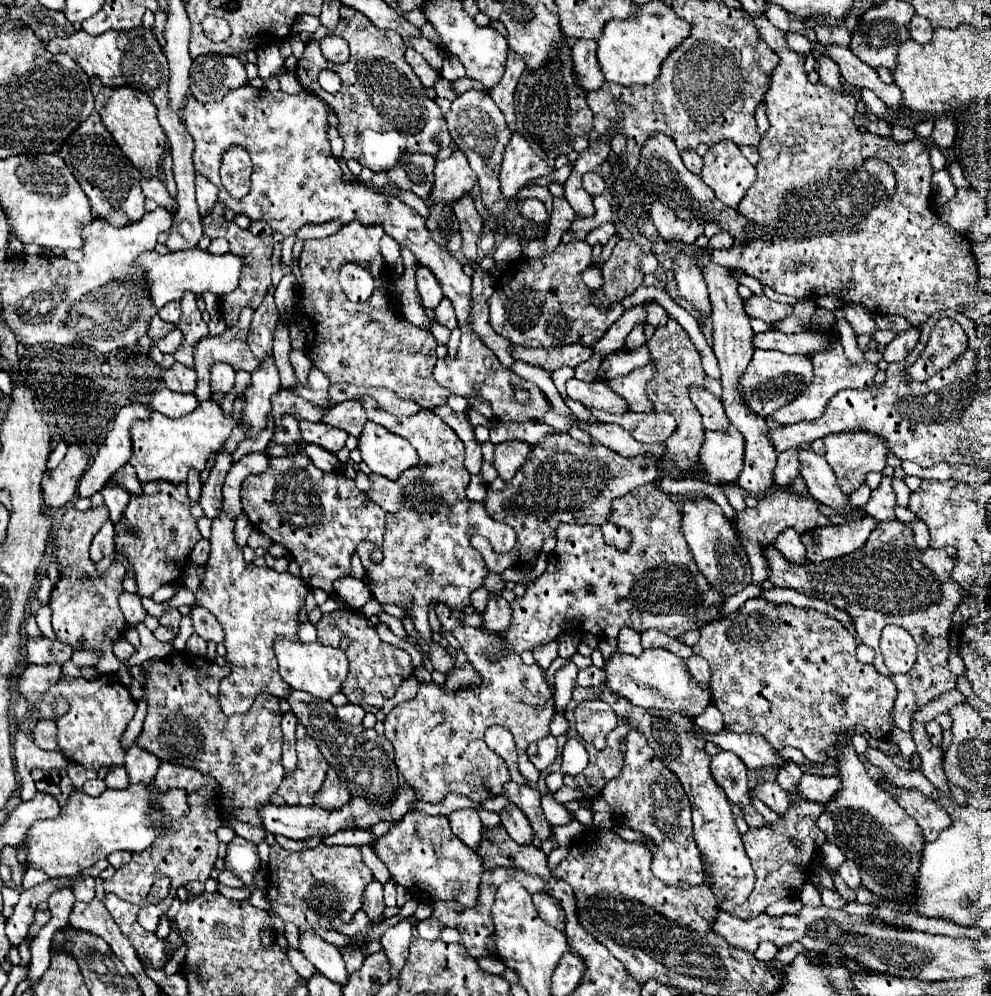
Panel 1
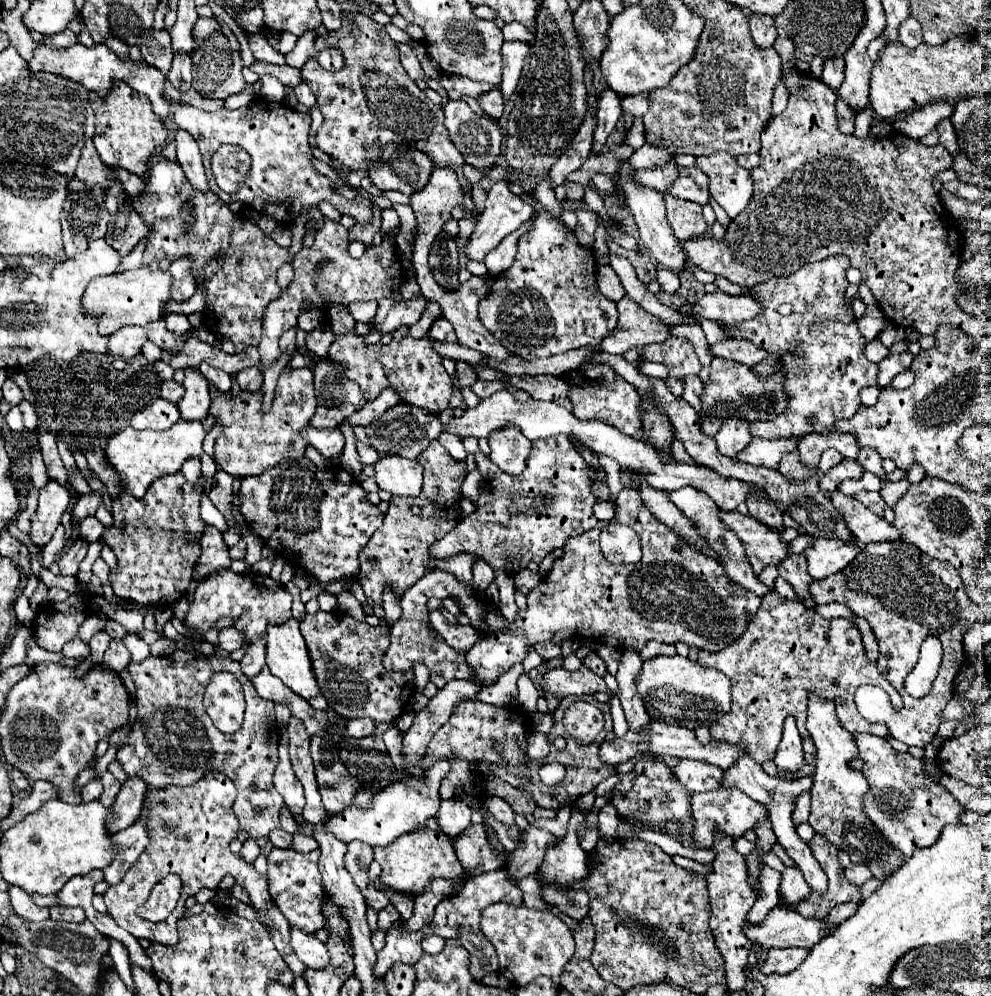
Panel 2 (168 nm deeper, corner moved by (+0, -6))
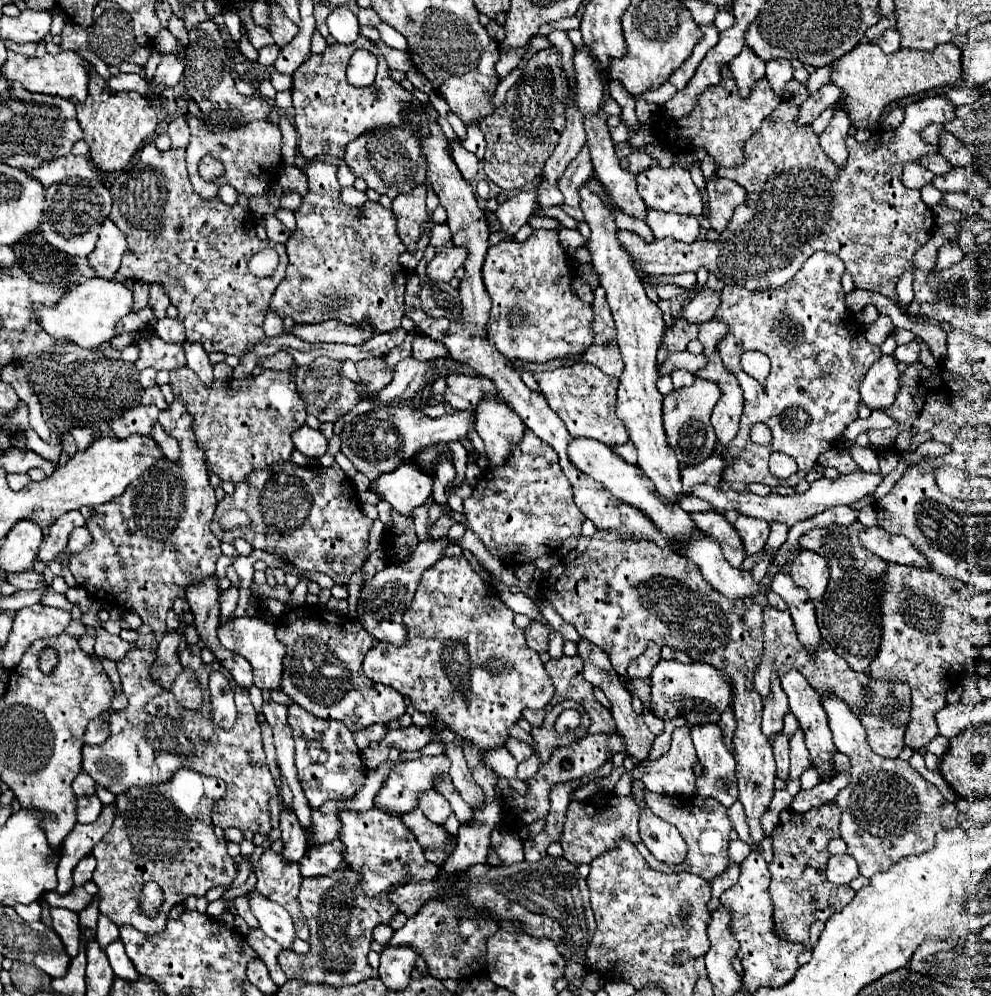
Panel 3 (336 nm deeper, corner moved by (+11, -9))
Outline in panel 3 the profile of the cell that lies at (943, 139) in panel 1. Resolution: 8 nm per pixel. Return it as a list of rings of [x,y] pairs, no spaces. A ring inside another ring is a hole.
[[[943,132],[941,134],[941,142],[939,142],[939,152],[953,164],[953,166],[971,166],[973,164],[973,156],[969,154],[967,146],[963,142],[959,142],[953,134]]]

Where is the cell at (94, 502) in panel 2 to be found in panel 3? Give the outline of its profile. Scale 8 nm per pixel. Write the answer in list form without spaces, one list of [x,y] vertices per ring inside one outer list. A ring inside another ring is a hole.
[[[73,510],[63,514],[51,528],[49,532],[43,536],[43,542],[39,546],[39,560],[43,560],[45,564],[55,560],[67,546],[67,538],[73,532],[73,528],[77,526],[85,526],[85,518],[81,516],[81,512]]]

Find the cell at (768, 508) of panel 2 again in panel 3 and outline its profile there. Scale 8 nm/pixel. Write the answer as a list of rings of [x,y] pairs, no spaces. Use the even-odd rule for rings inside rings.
[[[739,516],[739,520],[733,526],[739,532],[741,542],[745,546],[745,558],[763,550],[765,542],[767,542],[767,536],[769,536],[769,524],[765,520]]]

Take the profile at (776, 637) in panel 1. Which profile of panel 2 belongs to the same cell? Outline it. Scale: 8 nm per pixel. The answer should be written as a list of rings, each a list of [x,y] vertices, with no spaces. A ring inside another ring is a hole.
[[[770,591],[762,597],[762,605],[758,609],[758,613],[754,615],[754,619],[748,621],[748,627],[744,629],[744,635],[740,635],[740,639],[736,639],[734,643],[730,643],[728,647],[724,647],[718,653],[710,653],[700,649],[698,651],[698,663],[702,667],[712,667],[722,671],[726,677],[730,677],[732,681],[732,709],[716,723],[712,723],[710,731],[712,731],[712,739],[724,739],[728,743],[736,743],[742,745],[748,755],[756,761],[756,763],[764,763],[774,759],[776,755],[776,747],[780,743],[780,735],[782,735],[782,727],[784,727],[784,719],[788,715],[792,715],[796,719],[798,731],[802,737],[810,737],[808,729],[804,727],[804,719],[806,719],[806,705],[808,705],[808,695],[816,693],[820,695],[820,699],[830,699],[830,701],[842,701],[844,705],[836,705],[836,713],[840,719],[840,725],[850,731],[850,733],[872,733],[878,737],[886,737],[888,729],[880,723],[868,723],[856,709],[854,705],[854,691],[860,685],[872,683],[882,687],[892,703],[898,707],[902,707],[902,699],[900,693],[878,673],[876,663],[868,661],[868,657],[864,655],[864,645],[860,639],[860,631],[848,621],[848,619],[822,619],[816,611],[806,609],[800,601],[788,601],[784,597],[780,597],[776,591]]]

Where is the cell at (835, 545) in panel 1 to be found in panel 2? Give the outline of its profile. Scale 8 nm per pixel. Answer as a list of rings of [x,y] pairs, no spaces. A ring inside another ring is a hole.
[[[816,539],[812,547],[804,551],[808,559],[808,573],[812,579],[824,579],[842,571],[862,549],[856,543],[844,543],[842,539]]]

